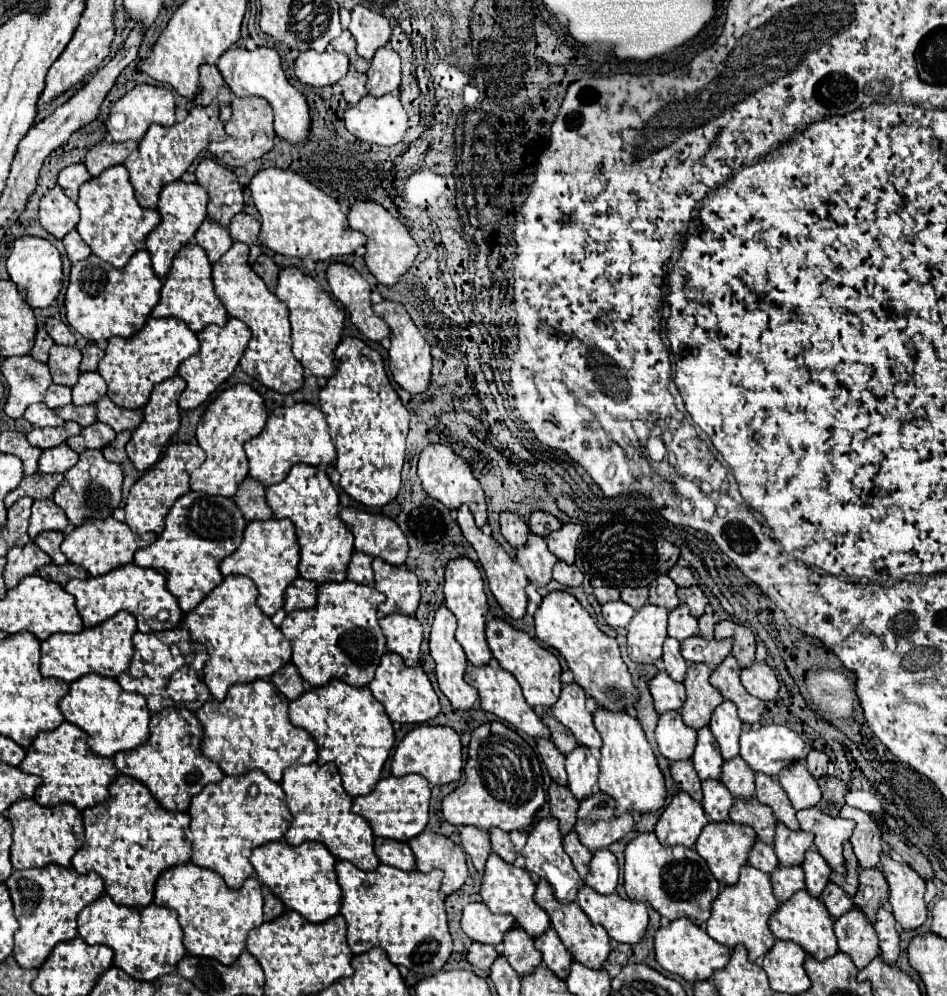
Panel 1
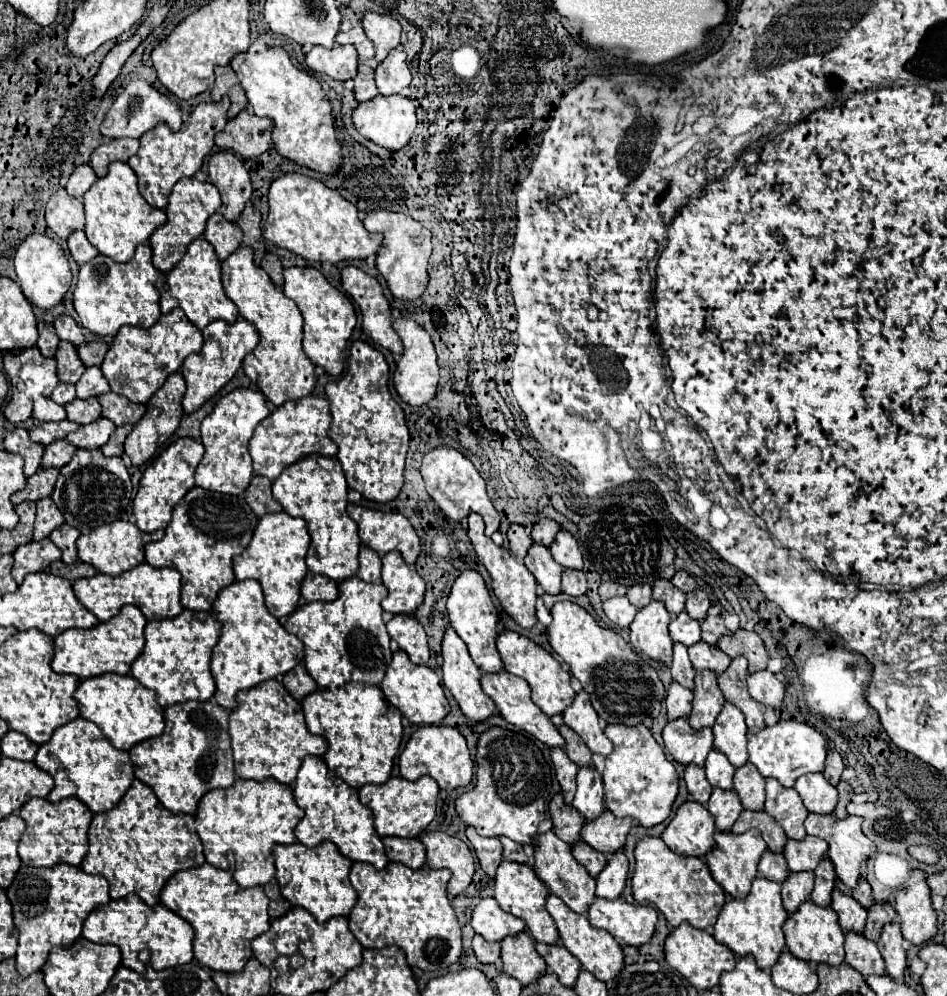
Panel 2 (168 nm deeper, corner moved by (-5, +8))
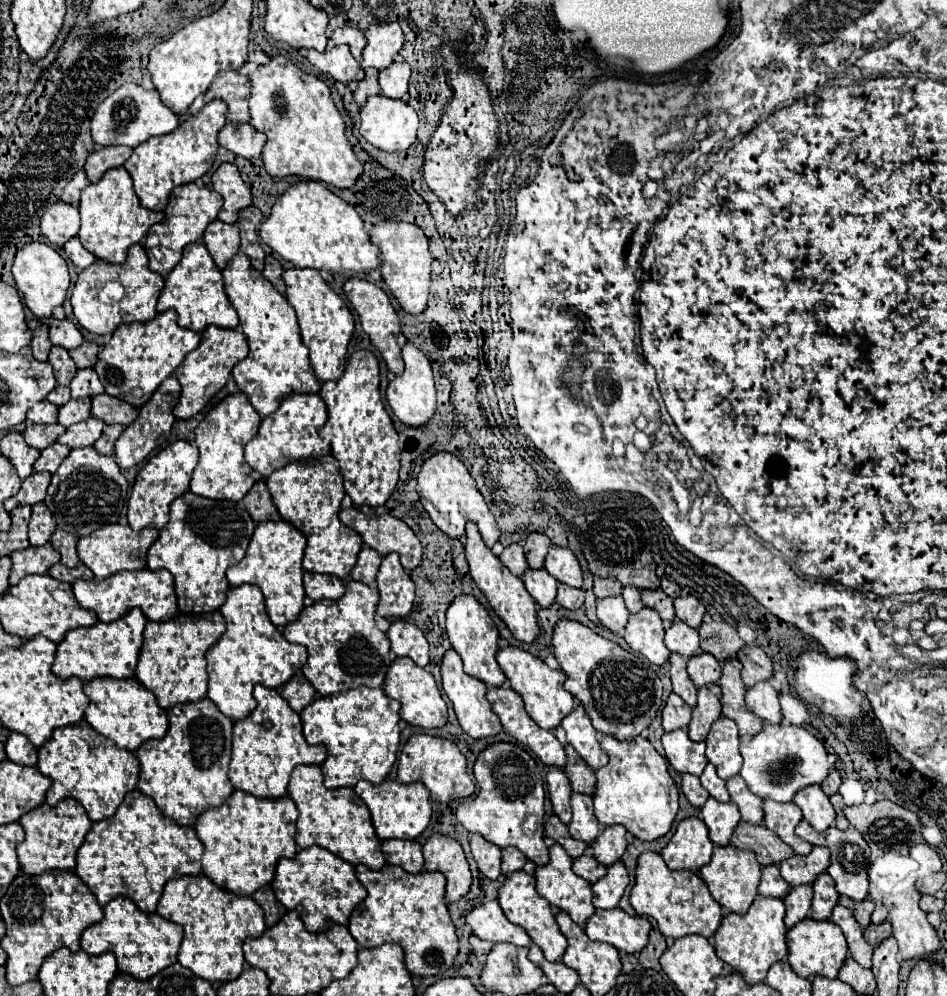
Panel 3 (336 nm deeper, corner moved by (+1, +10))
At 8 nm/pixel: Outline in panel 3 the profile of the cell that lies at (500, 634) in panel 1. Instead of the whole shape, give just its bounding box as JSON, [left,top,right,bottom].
[496,646,574,730]

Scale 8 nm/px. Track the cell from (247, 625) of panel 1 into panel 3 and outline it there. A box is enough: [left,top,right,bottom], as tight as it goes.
[206,584,306,720]

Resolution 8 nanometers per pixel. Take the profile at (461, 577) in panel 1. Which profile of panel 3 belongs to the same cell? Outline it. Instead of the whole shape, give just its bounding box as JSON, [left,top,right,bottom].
[446,594,506,686]

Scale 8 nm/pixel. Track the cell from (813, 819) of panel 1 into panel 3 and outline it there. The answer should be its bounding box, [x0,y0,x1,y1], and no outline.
[796,820,870,900]

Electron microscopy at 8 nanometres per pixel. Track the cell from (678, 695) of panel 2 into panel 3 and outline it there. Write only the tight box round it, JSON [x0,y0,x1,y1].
[662,694,692,732]

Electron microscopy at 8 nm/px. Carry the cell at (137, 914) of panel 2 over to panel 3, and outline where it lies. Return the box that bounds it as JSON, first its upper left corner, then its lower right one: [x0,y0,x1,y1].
[82,896,184,980]

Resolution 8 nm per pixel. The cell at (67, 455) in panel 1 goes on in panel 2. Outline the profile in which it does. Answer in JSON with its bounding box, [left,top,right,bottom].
[42,440,76,468]

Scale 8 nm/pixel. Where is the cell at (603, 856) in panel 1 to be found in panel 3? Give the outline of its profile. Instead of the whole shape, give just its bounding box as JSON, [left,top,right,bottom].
[592,860,628,908]

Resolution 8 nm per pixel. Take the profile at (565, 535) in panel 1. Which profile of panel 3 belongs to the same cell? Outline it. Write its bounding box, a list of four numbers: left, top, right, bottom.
[544,544,582,588]

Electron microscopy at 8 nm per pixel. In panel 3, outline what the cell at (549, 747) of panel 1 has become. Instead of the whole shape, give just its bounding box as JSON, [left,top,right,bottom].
[546,766,572,824]

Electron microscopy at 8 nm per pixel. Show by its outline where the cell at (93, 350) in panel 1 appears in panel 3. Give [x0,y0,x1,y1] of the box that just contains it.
[70,342,98,368]

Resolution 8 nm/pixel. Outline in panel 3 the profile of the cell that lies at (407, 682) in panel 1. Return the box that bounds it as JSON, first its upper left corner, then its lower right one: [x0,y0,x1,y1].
[384,658,448,728]

